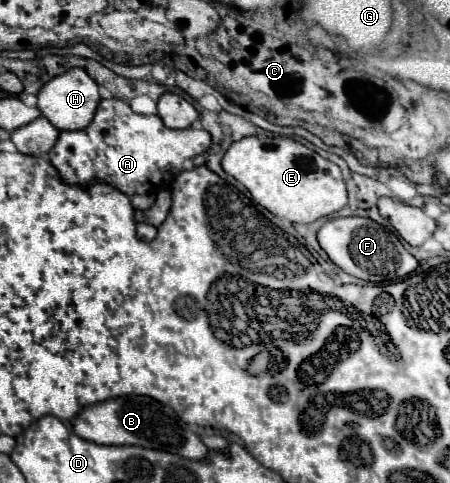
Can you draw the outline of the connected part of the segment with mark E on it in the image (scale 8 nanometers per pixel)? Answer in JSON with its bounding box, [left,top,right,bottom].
[222,136,348,224]

